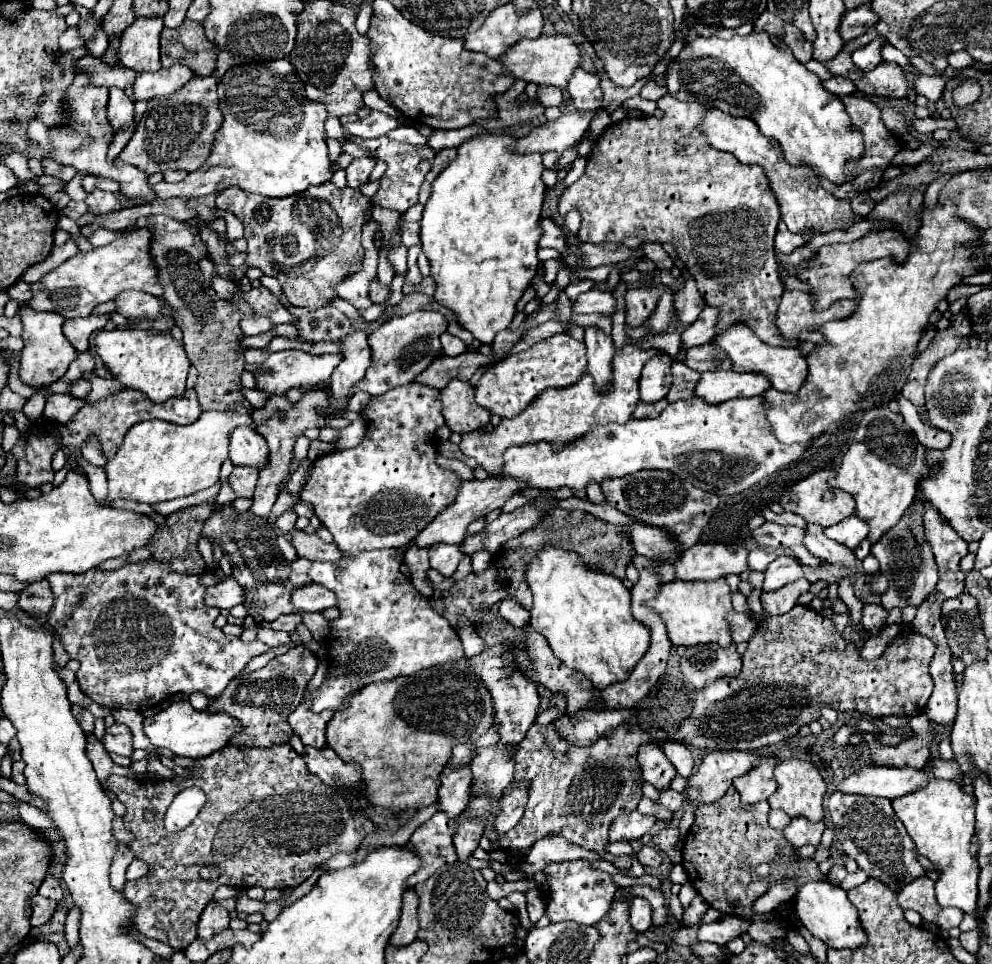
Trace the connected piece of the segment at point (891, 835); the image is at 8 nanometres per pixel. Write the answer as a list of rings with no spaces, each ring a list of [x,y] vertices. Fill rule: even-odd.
[[[835,791],[829,797],[829,813],[833,821],[833,831],[847,857],[853,857],[869,877],[883,881],[885,885],[901,887],[917,877],[925,875],[925,869],[917,861],[917,849],[911,837],[907,835],[903,823],[895,817],[891,801],[885,797],[867,797],[867,795],[847,795]]]

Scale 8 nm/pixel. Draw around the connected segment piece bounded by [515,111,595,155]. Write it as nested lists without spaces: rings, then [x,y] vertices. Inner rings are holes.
[[[573,111],[573,113],[561,115],[555,121],[541,123],[529,135],[521,137],[515,143],[515,153],[525,155],[525,153],[555,151],[561,155],[565,149],[581,143],[593,117],[595,117],[595,113],[591,113],[591,117],[579,117],[579,113]]]

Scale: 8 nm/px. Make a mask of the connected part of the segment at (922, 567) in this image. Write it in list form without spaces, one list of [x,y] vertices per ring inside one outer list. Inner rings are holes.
[[[897,525],[893,527],[889,533],[885,533],[881,537],[881,541],[877,541],[875,545],[871,545],[871,555],[879,559],[881,567],[889,567],[889,571],[885,573],[889,579],[889,589],[887,593],[881,597],[883,607],[889,609],[903,609],[903,607],[919,607],[933,591],[937,585],[937,569],[935,569],[935,561],[931,557],[931,549],[925,543],[923,545],[923,559],[919,557],[919,547],[917,541],[911,537],[911,533],[905,529],[905,525]]]

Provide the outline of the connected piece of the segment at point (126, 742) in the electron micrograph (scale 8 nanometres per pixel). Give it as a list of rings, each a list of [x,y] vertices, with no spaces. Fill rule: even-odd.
[[[113,725],[109,729],[105,729],[105,737],[103,737],[103,745],[109,753],[117,753],[123,757],[131,757],[133,755],[133,737],[127,725]]]

